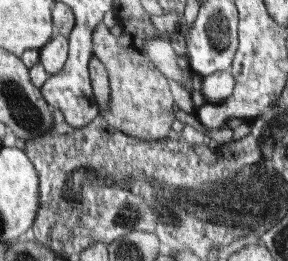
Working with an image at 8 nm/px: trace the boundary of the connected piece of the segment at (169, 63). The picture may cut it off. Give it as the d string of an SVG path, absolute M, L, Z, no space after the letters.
M161 37L148 38L146 40L146 55L153 64L165 73L171 80L176 80L179 84L189 88L189 91L192 92L191 80L194 76L194 72L190 68L181 68L177 61L179 60L178 55L175 53L175 50L171 47L171 43Z

